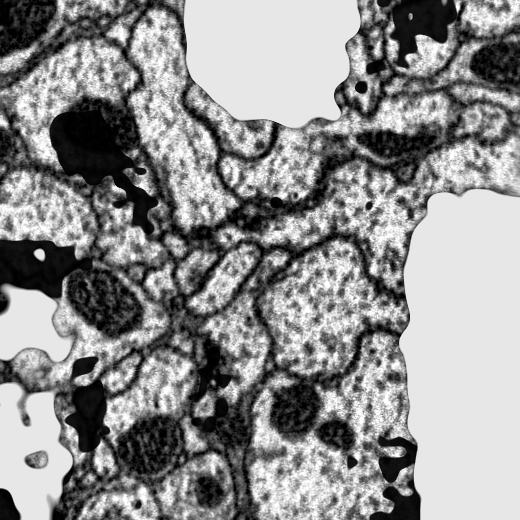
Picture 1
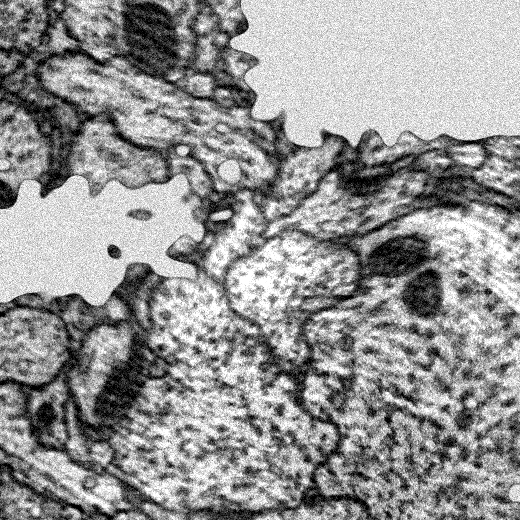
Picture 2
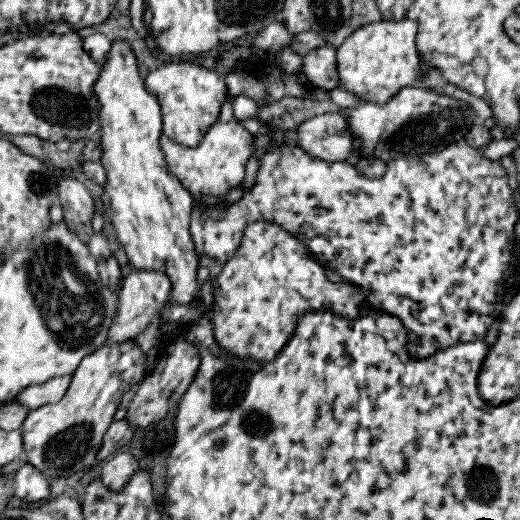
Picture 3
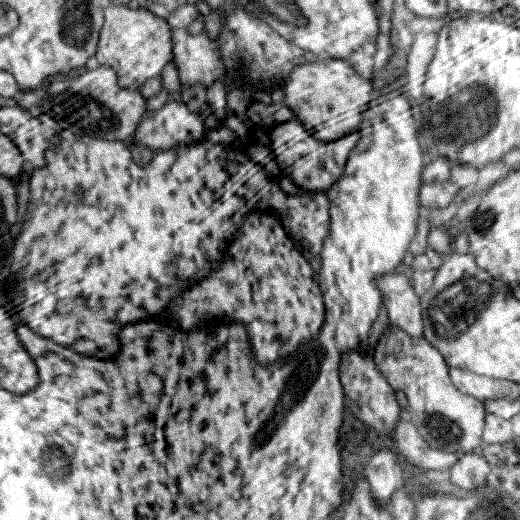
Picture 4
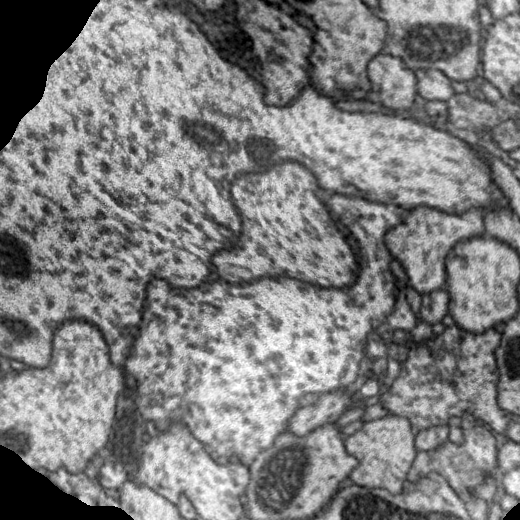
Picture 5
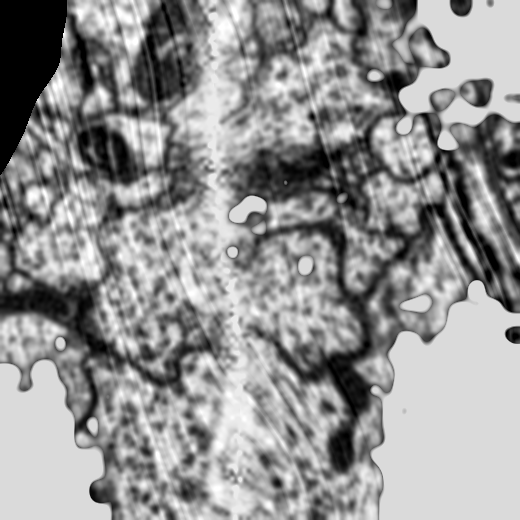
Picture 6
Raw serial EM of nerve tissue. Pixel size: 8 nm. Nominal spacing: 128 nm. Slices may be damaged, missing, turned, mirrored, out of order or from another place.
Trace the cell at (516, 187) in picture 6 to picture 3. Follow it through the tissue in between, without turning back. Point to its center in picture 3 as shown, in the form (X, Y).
(92, 151)

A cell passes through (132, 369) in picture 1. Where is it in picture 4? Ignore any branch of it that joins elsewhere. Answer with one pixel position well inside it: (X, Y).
(478, 386)

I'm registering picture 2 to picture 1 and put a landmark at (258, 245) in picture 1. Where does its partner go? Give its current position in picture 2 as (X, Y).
(250, 217)

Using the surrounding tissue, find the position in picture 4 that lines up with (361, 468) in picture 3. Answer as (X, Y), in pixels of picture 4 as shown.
(157, 478)

